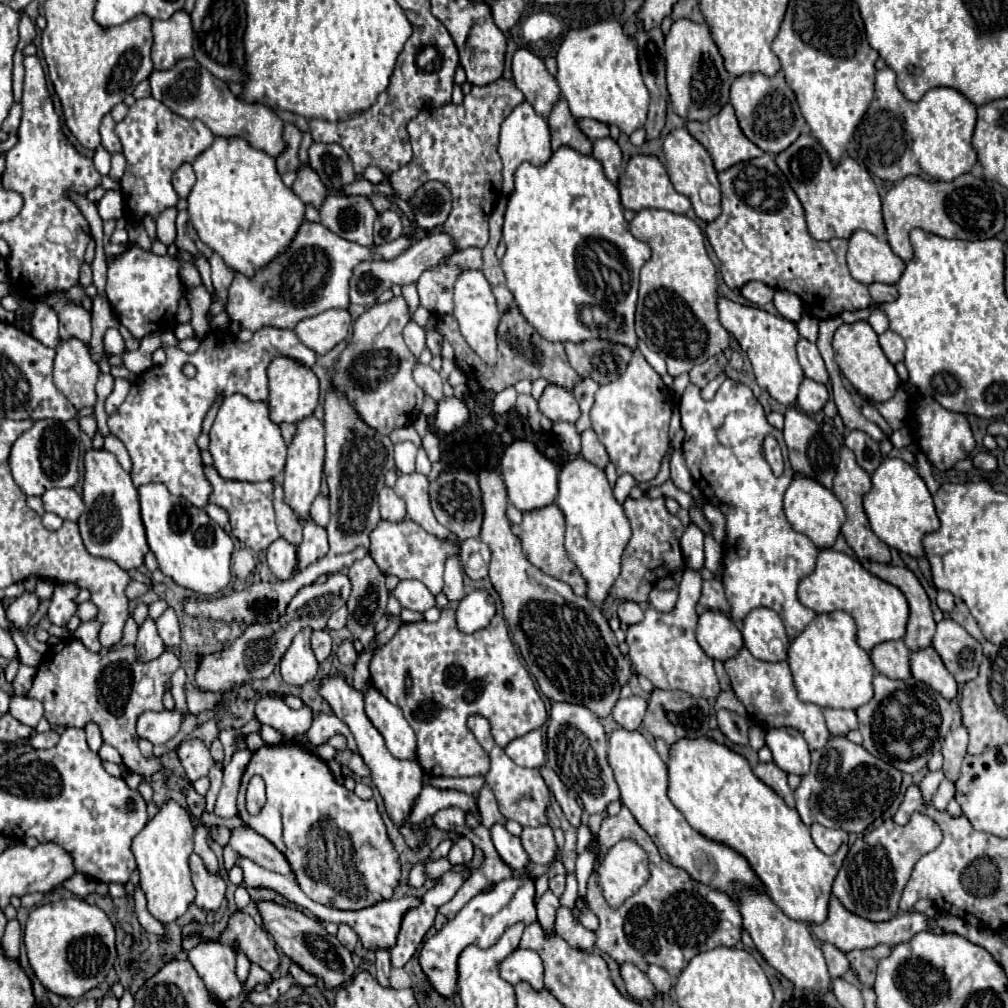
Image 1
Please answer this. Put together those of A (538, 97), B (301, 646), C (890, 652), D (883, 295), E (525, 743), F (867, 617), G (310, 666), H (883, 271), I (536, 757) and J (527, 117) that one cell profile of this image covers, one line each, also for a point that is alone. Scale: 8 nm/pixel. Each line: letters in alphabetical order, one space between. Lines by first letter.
A
B G
C
D
E I
F
H
J

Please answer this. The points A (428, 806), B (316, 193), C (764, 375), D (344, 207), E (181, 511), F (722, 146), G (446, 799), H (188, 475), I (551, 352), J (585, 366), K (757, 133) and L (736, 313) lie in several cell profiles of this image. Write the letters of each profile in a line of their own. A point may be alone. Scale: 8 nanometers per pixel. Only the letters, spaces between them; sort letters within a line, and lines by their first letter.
A G
B
C L
D
E
F
H
I
J
K

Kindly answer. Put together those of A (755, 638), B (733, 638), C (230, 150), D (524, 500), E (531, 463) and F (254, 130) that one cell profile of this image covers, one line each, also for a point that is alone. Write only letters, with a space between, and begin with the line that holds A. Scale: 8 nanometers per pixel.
A
B
C
D E
F

